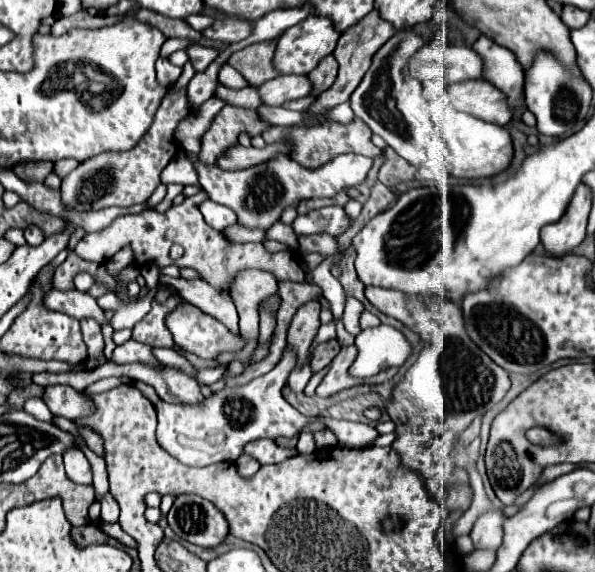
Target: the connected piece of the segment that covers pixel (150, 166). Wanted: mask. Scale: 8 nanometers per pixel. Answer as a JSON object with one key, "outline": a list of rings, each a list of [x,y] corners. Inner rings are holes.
{"outline":[[[168,87],[154,123],[150,131],[138,141],[138,145],[130,151],[108,151],[102,155],[94,155],[94,159],[82,161],[74,171],[70,171],[60,185],[62,203],[66,207],[74,207],[76,211],[90,211],[92,207],[132,207],[138,203],[144,203],[150,199],[154,189],[160,185],[160,173],[162,169],[172,161],[176,155],[176,143],[174,143],[174,129],[176,125],[190,113],[190,103],[186,97],[186,89]]]}

